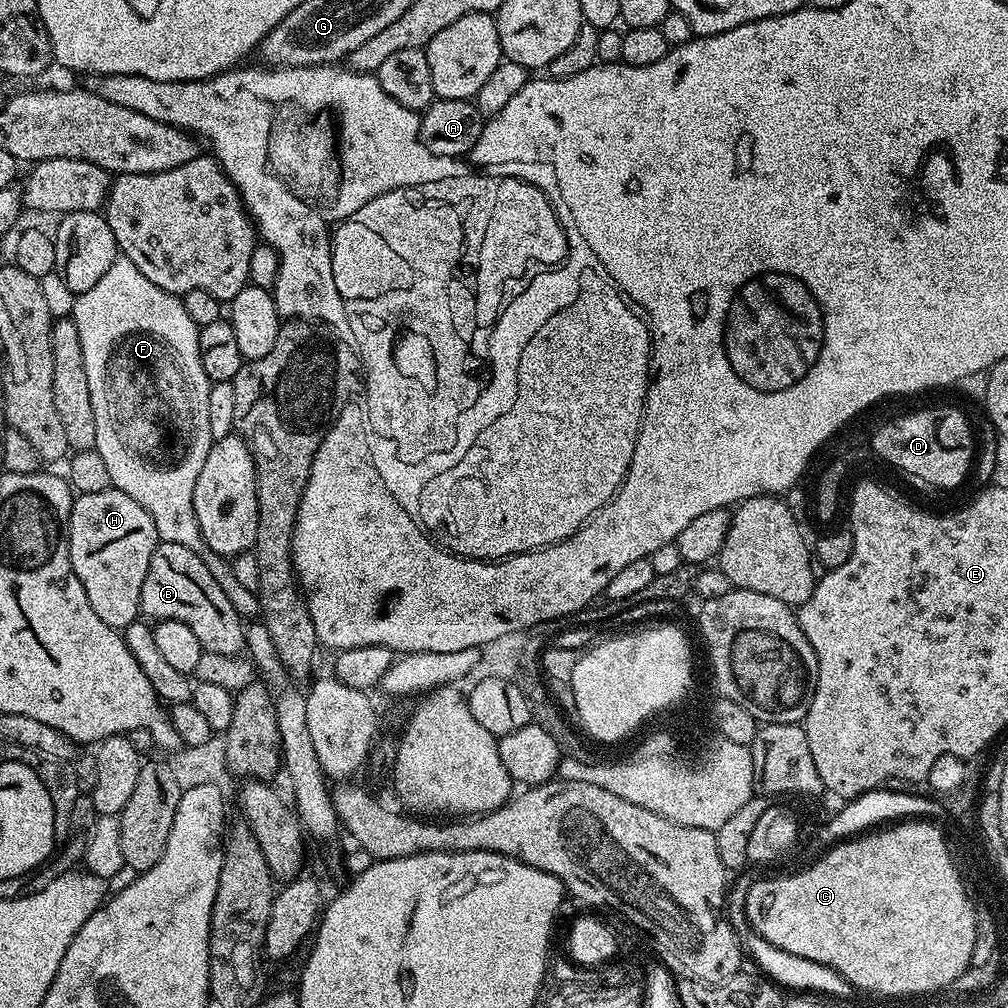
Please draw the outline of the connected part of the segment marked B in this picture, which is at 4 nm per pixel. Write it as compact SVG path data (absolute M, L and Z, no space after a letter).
M161 542L150 554L150 570L146 570L146 582L142 582L140 611L152 622L177 620L190 626L205 652L239 656L245 651L245 621L234 610L230 598L226 598L222 586L214 582L206 562L194 550L178 546L178 542Z

